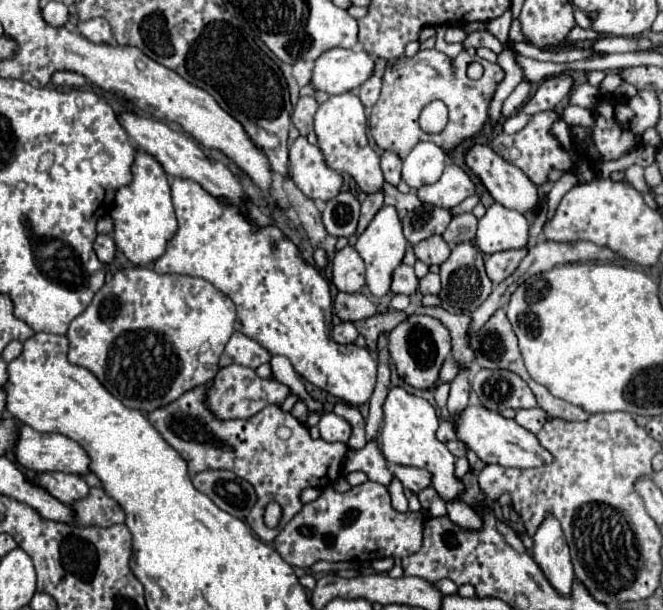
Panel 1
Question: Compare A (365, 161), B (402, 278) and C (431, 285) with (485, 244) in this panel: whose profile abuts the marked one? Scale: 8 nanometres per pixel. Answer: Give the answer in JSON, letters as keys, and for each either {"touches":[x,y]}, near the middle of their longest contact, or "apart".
{"A":"apart","B":"apart","C":"apart"}

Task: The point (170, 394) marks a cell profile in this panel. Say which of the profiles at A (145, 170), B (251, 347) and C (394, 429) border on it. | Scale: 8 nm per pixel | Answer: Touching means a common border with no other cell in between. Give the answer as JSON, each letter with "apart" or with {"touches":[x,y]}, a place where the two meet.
{"A":{"touches":[143,265]},"B":{"touches":[224,348]},"C":"apart"}

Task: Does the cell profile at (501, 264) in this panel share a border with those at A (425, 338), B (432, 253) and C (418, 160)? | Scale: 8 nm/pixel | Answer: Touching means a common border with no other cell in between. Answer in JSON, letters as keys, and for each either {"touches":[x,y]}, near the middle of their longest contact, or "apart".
{"A":"apart","B":"apart","C":"apart"}

